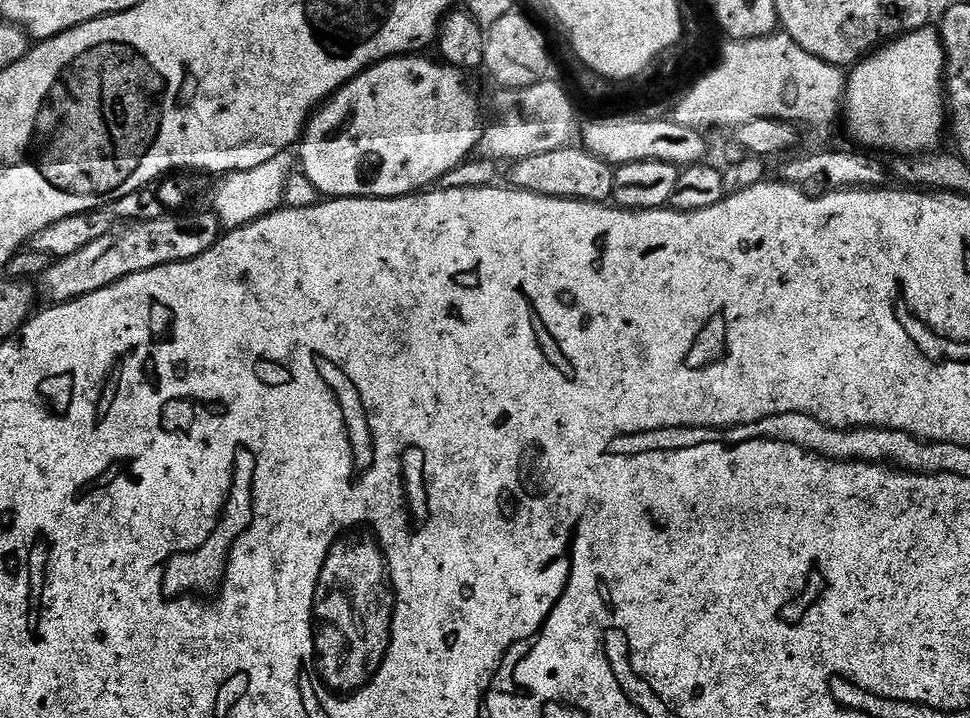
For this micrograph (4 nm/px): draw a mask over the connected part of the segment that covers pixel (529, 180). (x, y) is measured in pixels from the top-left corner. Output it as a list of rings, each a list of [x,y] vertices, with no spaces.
[[[580,146],[546,150],[546,154],[534,154],[515,161],[510,168],[511,187],[550,198],[585,200],[591,204],[611,201],[615,178],[616,168],[613,165],[596,159]]]

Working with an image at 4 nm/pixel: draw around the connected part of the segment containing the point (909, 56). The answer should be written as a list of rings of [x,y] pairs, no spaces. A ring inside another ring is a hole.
[[[932,26],[897,36],[865,56],[847,73],[844,90],[842,124],[844,120],[853,145],[876,154],[935,153],[944,132],[946,136],[944,65],[944,44]]]

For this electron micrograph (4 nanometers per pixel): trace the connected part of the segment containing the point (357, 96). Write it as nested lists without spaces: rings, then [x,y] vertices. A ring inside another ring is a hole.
[[[409,54],[407,56],[391,56],[388,60],[379,60],[371,64],[364,72],[359,72],[343,88],[339,88],[333,96],[329,96],[315,112],[312,113],[304,135],[298,141],[298,164],[304,176],[314,182],[314,186],[324,198],[339,198],[342,196],[373,196],[375,200],[389,200],[395,196],[410,196],[431,189],[451,169],[466,162],[479,147],[483,136],[483,125],[480,124],[480,110],[474,95],[464,85],[465,76],[459,69],[435,59],[427,60],[424,54]]]

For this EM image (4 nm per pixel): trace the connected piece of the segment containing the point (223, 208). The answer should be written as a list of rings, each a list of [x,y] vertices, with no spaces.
[[[291,151],[275,155],[269,162],[264,162],[251,170],[225,173],[214,190],[212,210],[219,218],[223,231],[232,231],[256,221],[266,214],[276,212],[283,205],[286,182],[296,168],[296,158]]]

